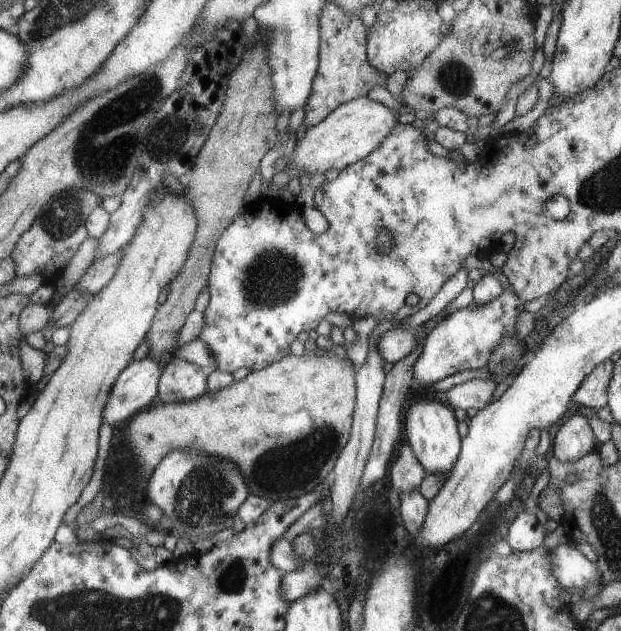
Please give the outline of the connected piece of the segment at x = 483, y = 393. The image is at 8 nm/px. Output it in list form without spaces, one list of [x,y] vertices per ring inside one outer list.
[[[471,379],[450,388],[445,396],[453,409],[475,408],[479,411],[490,405],[489,401],[493,401],[495,389],[497,389],[497,383],[490,380]]]

